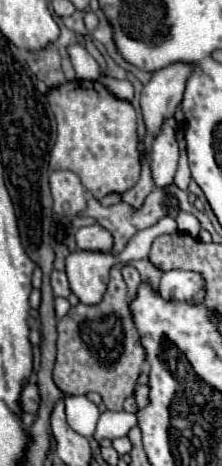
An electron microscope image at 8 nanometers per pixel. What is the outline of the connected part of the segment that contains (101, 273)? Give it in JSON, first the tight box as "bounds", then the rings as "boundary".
{"bounds":[65,250,117,304],"boundary":[[[75,250],[65,258],[65,272],[71,290],[83,304],[97,304],[107,288],[109,268],[117,260],[109,252],[95,250]]]}

